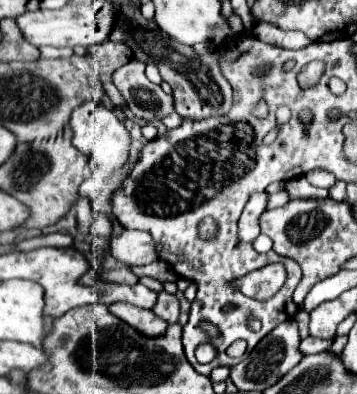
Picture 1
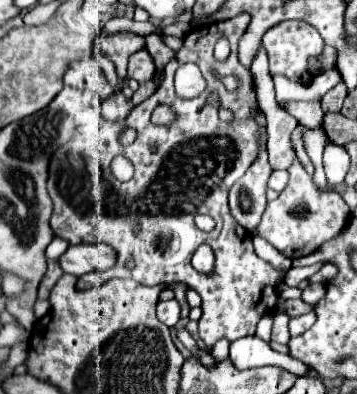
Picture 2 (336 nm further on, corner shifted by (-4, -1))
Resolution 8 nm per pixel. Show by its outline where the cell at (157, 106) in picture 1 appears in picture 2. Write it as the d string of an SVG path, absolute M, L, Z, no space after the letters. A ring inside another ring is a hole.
M140 50L130 56L128 78L134 78L140 84L144 84L144 82L152 80L154 74L156 74L156 64L154 64L154 58L148 54L148 50Z

